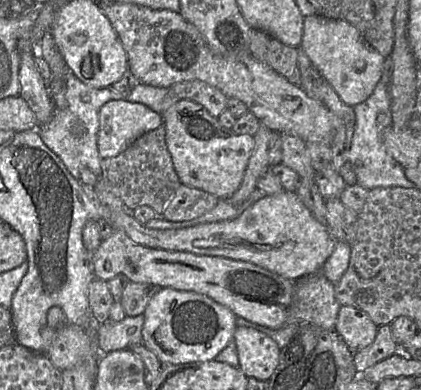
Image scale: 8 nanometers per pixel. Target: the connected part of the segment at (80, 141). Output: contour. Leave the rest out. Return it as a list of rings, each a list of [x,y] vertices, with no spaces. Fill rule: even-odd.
[[[51,31],[44,33],[41,40],[42,57],[48,63],[51,72],[64,74],[67,90],[66,109],[54,111],[52,119],[44,124],[38,125],[38,132],[48,148],[50,148],[64,163],[71,175],[81,183],[81,169],[86,167],[100,177],[102,159],[99,154],[97,138],[99,131],[99,110],[111,100],[126,99],[125,94],[115,91],[112,86],[105,88],[93,88],[84,84],[69,69],[61,54],[57,50]]]

